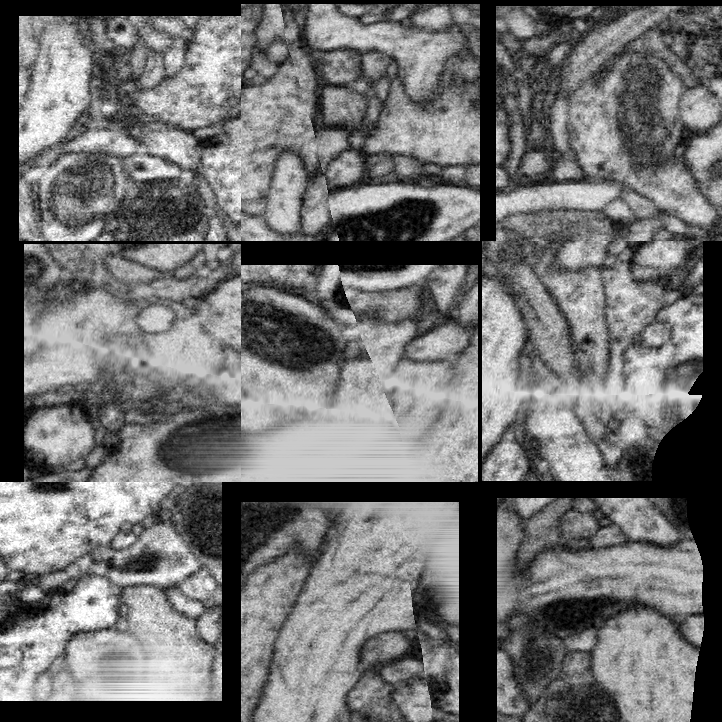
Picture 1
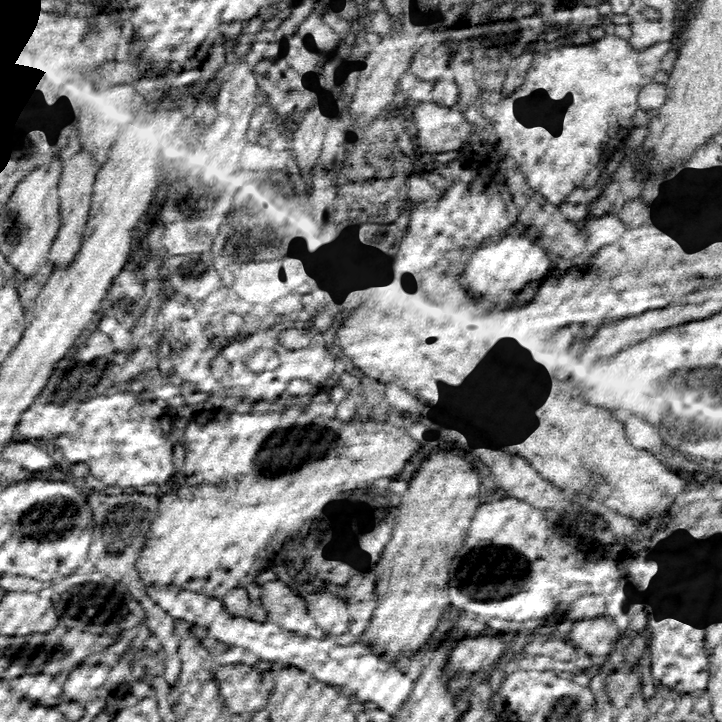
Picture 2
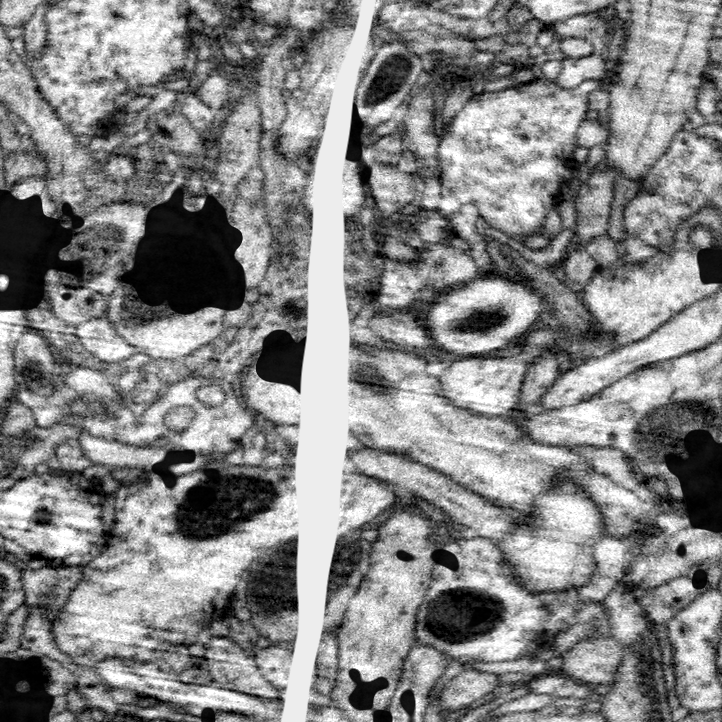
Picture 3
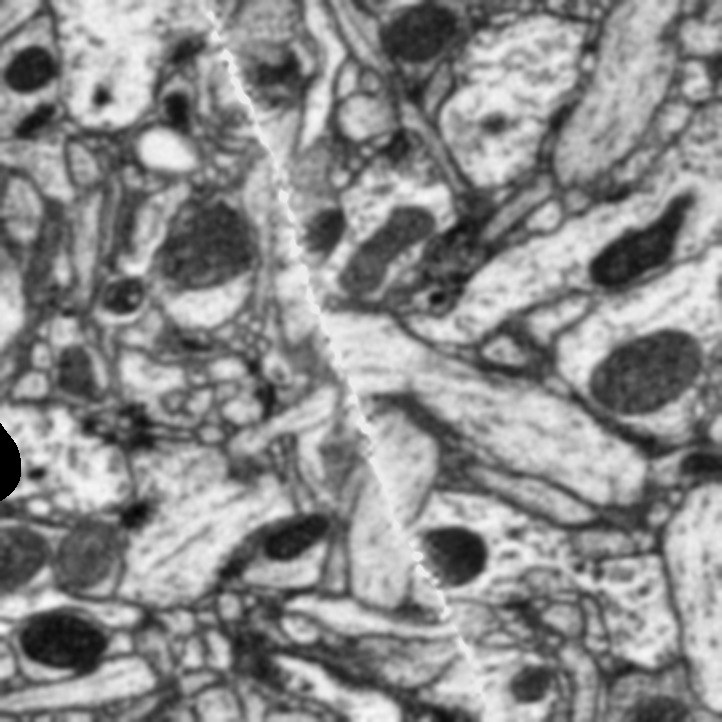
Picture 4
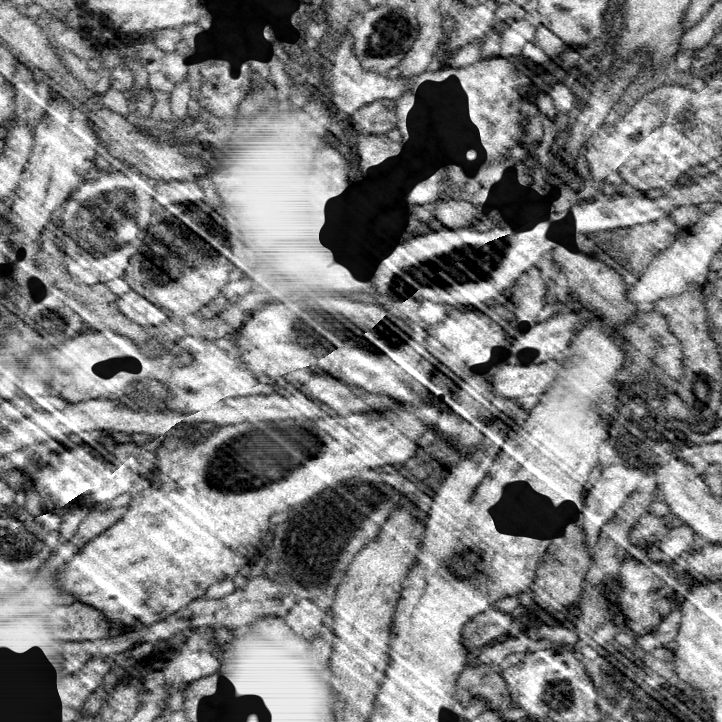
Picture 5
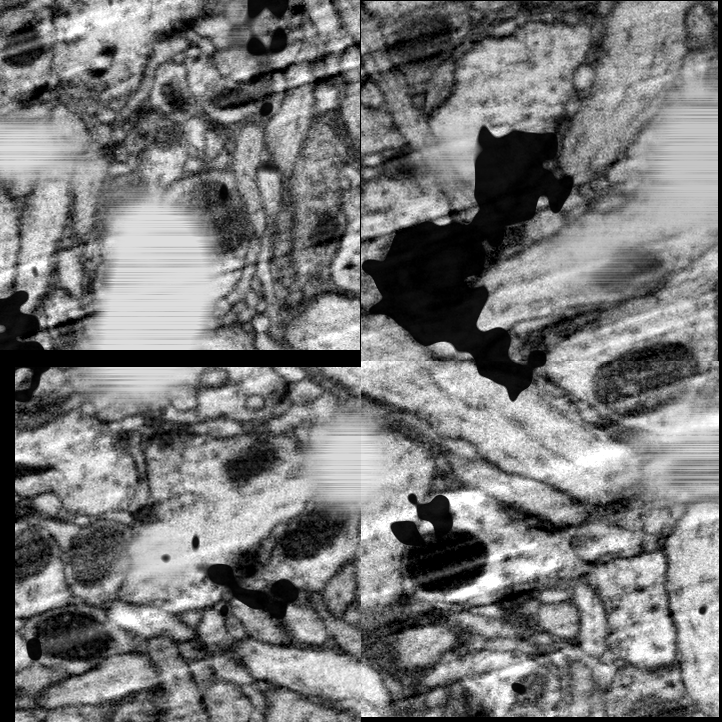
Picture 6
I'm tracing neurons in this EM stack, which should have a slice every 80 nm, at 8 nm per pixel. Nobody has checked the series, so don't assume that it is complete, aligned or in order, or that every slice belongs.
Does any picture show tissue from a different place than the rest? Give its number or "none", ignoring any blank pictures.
none

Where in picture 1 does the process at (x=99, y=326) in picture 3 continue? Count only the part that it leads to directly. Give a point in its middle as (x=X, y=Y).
(x=127, y=272)

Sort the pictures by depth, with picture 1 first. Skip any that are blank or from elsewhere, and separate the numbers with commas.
1, 5, 3, 2, 6, 4

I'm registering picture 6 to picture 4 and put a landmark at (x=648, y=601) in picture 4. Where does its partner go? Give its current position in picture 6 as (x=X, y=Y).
(x=647, y=604)

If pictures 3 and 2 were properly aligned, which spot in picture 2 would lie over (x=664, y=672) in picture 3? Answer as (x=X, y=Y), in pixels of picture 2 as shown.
(x=648, y=642)

